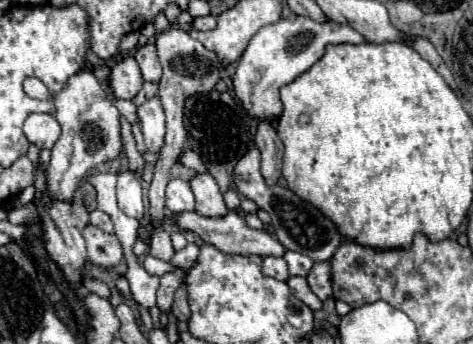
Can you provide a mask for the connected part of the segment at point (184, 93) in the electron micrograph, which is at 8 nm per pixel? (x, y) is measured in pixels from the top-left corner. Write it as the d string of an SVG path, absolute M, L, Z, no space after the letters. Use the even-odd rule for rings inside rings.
M168 28L164 32L158 34L156 38L156 48L158 48L158 58L160 64L164 68L162 80L160 80L160 90L158 96L164 104L164 112L166 112L166 146L162 148L158 162L156 162L156 174L152 180L152 186L148 190L148 200L150 200L150 208L148 208L148 216L152 220L152 238L150 238L150 254L154 258L160 260L170 260L174 256L174 246L170 242L170 234L164 228L166 222L166 206L164 206L164 194L166 194L166 184L168 184L168 172L170 168L176 164L176 154L180 154L184 142L186 142L186 128L184 128L184 100L194 96L194 94L208 94L216 88L216 84L222 80L222 72L224 66L220 62L220 58L204 48L198 40L194 40L188 32L180 30L180 28Z

